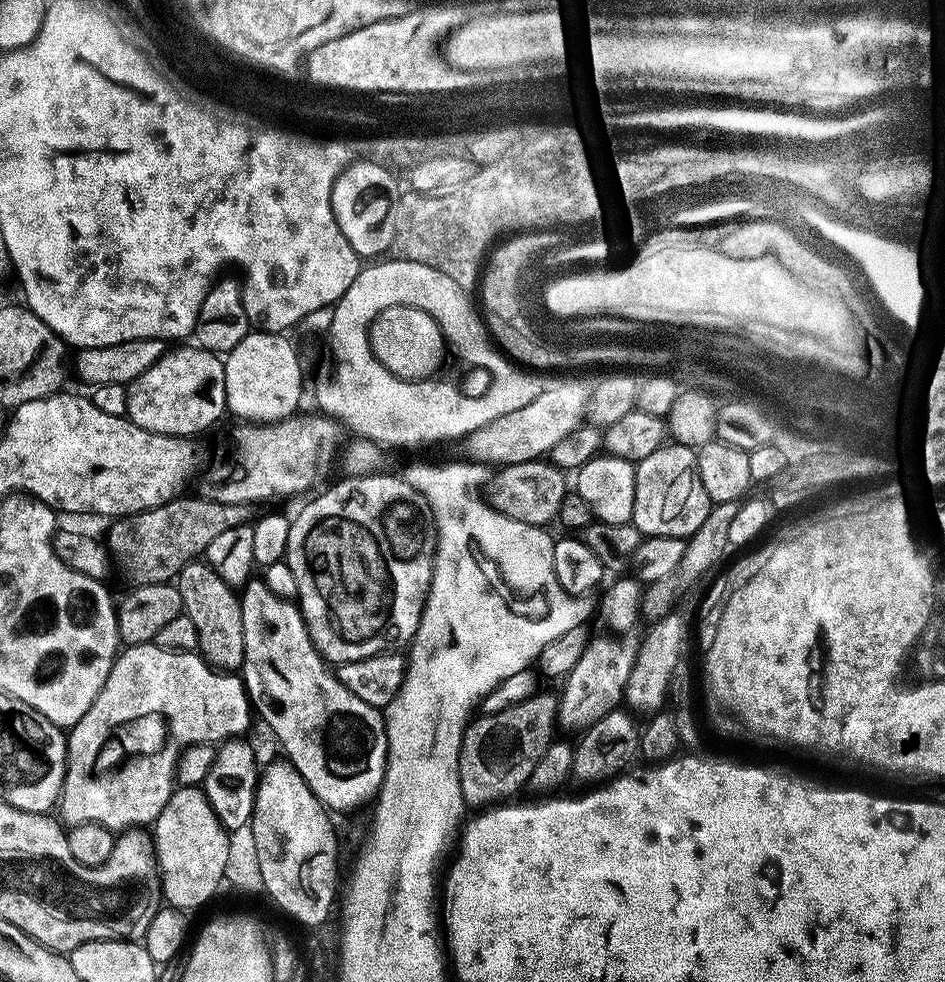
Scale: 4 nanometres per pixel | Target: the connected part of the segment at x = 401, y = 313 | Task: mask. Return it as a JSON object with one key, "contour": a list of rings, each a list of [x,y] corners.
{"contour":[[[412,302],[390,304],[378,322],[364,324],[364,334],[372,334],[372,358],[390,378],[403,376],[406,382],[438,382],[444,376],[456,378],[466,373],[466,354],[454,348],[454,340],[450,340],[440,318]]]}

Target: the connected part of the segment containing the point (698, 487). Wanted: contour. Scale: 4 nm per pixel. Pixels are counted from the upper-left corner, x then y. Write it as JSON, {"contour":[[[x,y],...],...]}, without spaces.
{"contour":[[[675,442],[654,450],[650,458],[636,464],[634,482],[634,510],[631,524],[641,537],[675,536],[689,538],[702,526],[713,507],[699,477],[697,449]]]}

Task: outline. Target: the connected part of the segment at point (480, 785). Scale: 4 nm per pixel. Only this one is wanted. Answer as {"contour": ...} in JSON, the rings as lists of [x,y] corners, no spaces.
{"contour":[[[544,690],[537,691],[535,696],[531,696],[529,700],[523,700],[521,704],[511,704],[509,708],[504,708],[500,712],[490,712],[487,714],[480,714],[475,717],[469,723],[468,727],[464,730],[464,737],[462,738],[462,742],[460,743],[460,785],[462,786],[462,798],[464,799],[465,805],[471,806],[472,804],[476,807],[476,810],[484,810],[489,806],[499,805],[501,802],[507,801],[504,800],[507,796],[512,796],[515,794],[519,788],[523,789],[525,785],[527,785],[528,779],[530,778],[531,772],[534,770],[534,765],[538,762],[538,758],[542,758],[542,754],[546,749],[548,749],[548,745],[553,743],[554,736],[552,736],[552,724],[554,728],[554,723],[557,721],[556,719],[556,706],[558,700],[555,695],[552,696],[548,692],[544,692]]]}

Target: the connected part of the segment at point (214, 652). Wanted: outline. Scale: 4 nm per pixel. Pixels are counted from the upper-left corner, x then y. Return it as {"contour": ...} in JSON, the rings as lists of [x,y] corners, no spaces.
{"contour":[[[205,562],[186,565],[174,581],[182,598],[183,615],[194,622],[198,655],[209,668],[236,674],[244,667],[244,631],[239,597]]]}

